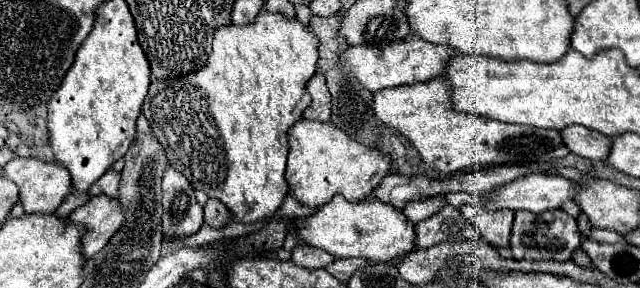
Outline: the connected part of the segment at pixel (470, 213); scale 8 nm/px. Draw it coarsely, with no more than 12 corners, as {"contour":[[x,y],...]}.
{"contour":[[461,206],[493,246],[509,246],[511,210]]}

